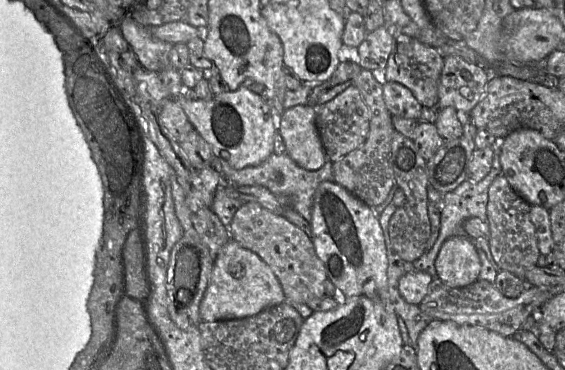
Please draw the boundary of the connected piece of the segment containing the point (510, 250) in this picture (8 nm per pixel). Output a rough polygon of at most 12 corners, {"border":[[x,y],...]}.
{"border":[[498,175],[489,186],[489,248],[525,280],[540,256],[531,205]]}

